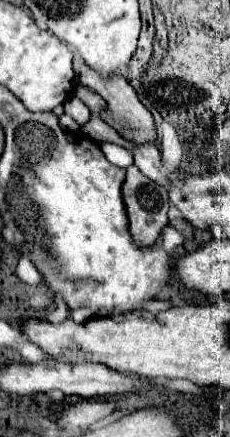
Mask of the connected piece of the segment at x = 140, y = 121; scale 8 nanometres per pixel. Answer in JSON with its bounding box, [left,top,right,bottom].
[74,61,158,145]

